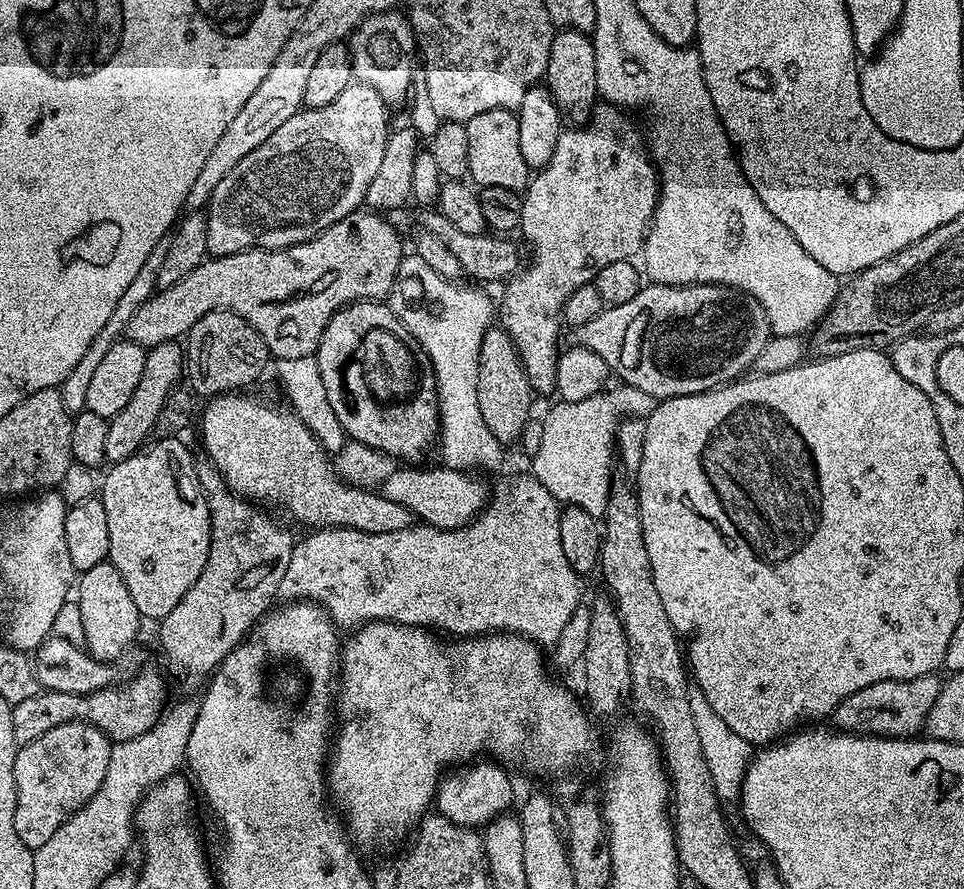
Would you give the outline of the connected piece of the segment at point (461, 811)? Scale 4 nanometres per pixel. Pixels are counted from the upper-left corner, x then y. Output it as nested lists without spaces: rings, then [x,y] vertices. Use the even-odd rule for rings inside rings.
[[[472,762],[449,771],[441,779],[434,801],[435,811],[439,815],[463,828],[473,830],[483,829],[490,821],[505,815],[512,804],[512,780],[500,769],[503,767],[496,762],[480,763],[484,762]]]

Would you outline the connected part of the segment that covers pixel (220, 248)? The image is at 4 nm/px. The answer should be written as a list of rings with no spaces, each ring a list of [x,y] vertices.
[[[353,82],[346,86],[346,90],[342,90],[342,94],[338,94],[338,98],[334,98],[334,102],[330,102],[330,106],[304,108],[294,113],[286,122],[282,122],[282,126],[278,126],[278,130],[274,130],[274,134],[270,134],[270,138],[262,142],[262,146],[258,146],[258,150],[250,150],[250,154],[246,154],[246,158],[242,158],[242,162],[238,162],[238,166],[234,166],[234,170],[230,170],[230,174],[226,174],[222,182],[218,182],[218,186],[214,186],[214,194],[210,194],[204,216],[209,253],[212,256],[233,256],[251,248],[289,248],[312,240],[330,226],[334,226],[334,222],[357,211],[364,204],[364,195],[366,190],[370,190],[370,182],[374,182],[374,174],[378,174],[378,169],[382,166],[382,154],[386,154],[386,142],[390,131],[388,112],[390,112],[389,107],[377,94],[375,88],[371,88],[368,84]]]

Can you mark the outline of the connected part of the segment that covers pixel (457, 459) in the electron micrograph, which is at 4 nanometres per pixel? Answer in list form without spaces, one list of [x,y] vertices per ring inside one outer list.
[[[415,254],[401,260],[400,271],[404,292],[397,291],[391,297],[390,307],[393,312],[402,314],[409,337],[419,345],[422,352],[424,347],[423,355],[432,373],[436,375],[436,397],[440,403],[438,452],[440,448],[440,456],[444,459],[441,460],[443,467],[461,470],[485,468],[486,471],[492,472],[503,462],[506,448],[498,442],[498,438],[494,438],[494,434],[490,434],[486,421],[482,419],[482,410],[478,410],[478,354],[482,338],[488,333],[494,320],[494,300],[476,288],[464,288],[460,296],[456,296],[457,285],[451,280],[442,278],[442,274],[430,270],[430,266],[426,266],[426,262],[422,262],[422,258]]]

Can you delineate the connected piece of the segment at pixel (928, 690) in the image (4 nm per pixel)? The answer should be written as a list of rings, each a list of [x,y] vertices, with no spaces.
[[[933,674],[930,676],[919,676],[918,678],[910,678],[909,680],[883,680],[882,682],[874,682],[870,686],[862,686],[862,690],[854,690],[854,694],[850,694],[838,705],[832,712],[830,717],[831,723],[836,723],[835,727],[841,732],[850,732],[862,736],[886,736],[889,738],[912,738],[921,731],[926,718],[930,714],[930,710],[934,706],[934,702],[938,702],[938,694],[940,693],[940,685],[942,683],[941,677]]]

